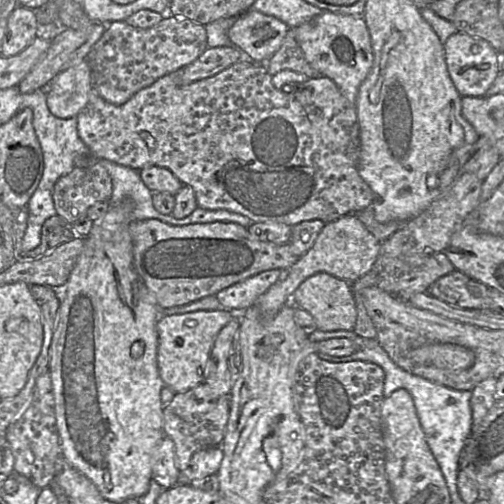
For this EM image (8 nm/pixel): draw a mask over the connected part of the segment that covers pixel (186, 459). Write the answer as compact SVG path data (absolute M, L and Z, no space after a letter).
M204 384L184 393L176 393L171 402L163 408L163 431L174 443L175 464L179 471L189 466L192 456L210 447L219 447L229 416L229 397L214 398Z

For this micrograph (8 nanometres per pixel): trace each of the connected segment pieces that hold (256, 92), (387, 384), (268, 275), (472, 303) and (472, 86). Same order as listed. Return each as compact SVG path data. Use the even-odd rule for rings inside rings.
M243 58L211 77L187 85L180 84L180 71L171 72L160 77L151 85L142 88L121 105L105 101L92 89L86 105L76 116L78 135L94 158L109 160L137 171L150 166L166 168L183 185L192 188L197 207L208 210L224 209L239 213L249 218L253 223L279 222L290 227L303 221L315 219L329 223L347 214L355 214L371 207L373 192L358 173L360 140L356 103L350 102L328 77L308 78L301 83L286 83L282 89L288 90L291 85L295 85L295 87L289 92L278 90L272 84L272 75L264 67L265 62L256 63Z
M317 329L308 336L309 339L314 342L331 338L347 338L354 341L358 349L351 355L338 357L322 352L316 354L320 359L332 363L363 361L376 364L384 371L383 396L385 398L398 389L404 389L411 395L419 423L425 435L426 443L442 472L446 486L451 488L450 496L456 500L459 496L456 484L457 472L459 470L459 457L472 429L471 391L453 390L406 372L390 359L375 338L361 337L353 330L323 331Z
M271 269L219 291L215 296L227 310L239 314L256 304L258 298L288 271Z
M461 271L438 278L428 289L428 293L454 307L463 309L488 309L488 287Z
M456 32L443 44L449 76L461 96L483 97L500 73L502 56L486 40Z

